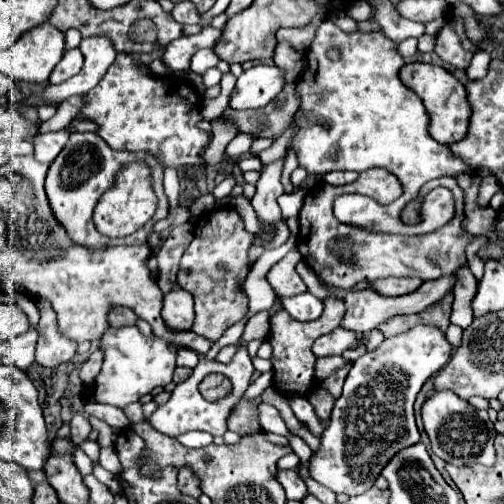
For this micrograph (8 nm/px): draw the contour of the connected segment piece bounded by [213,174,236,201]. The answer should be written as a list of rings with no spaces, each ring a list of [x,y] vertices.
[[[228,174],[226,178],[220,184],[218,184],[213,190],[213,195],[216,201],[219,201],[224,197],[228,196],[235,185],[236,180],[234,176],[232,176],[232,174]]]

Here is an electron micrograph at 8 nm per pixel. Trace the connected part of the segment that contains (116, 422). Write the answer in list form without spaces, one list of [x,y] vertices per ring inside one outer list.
[[[90,400],[90,404],[84,404],[84,412],[88,416],[96,416],[100,420],[104,420],[106,424],[114,426],[114,428],[126,428],[130,424],[130,420],[126,420],[126,414],[110,404],[98,404],[96,400]]]

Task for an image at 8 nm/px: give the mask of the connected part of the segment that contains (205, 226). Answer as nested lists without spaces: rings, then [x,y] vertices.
[[[232,206],[216,208],[216,210],[212,210],[206,216],[196,220],[196,224],[194,224],[194,240],[190,242],[190,246],[186,248],[186,252],[184,252],[182,260],[180,260],[177,284],[190,292],[192,298],[194,298],[196,322],[194,322],[192,330],[198,336],[204,336],[204,338],[216,342],[232,324],[240,322],[248,314],[248,296],[244,292],[244,280],[246,280],[246,276],[248,276],[248,272],[252,268],[250,258],[248,258],[250,244],[254,244],[254,234],[244,228],[244,222],[242,222],[240,214]]]

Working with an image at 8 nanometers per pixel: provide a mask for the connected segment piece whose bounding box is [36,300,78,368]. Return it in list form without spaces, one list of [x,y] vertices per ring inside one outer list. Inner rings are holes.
[[[36,300],[36,306],[40,310],[40,322],[38,322],[38,346],[36,346],[36,362],[46,368],[56,368],[58,364],[70,360],[76,354],[78,344],[70,340],[68,336],[62,336],[58,332],[56,316],[46,304],[46,300]]]

